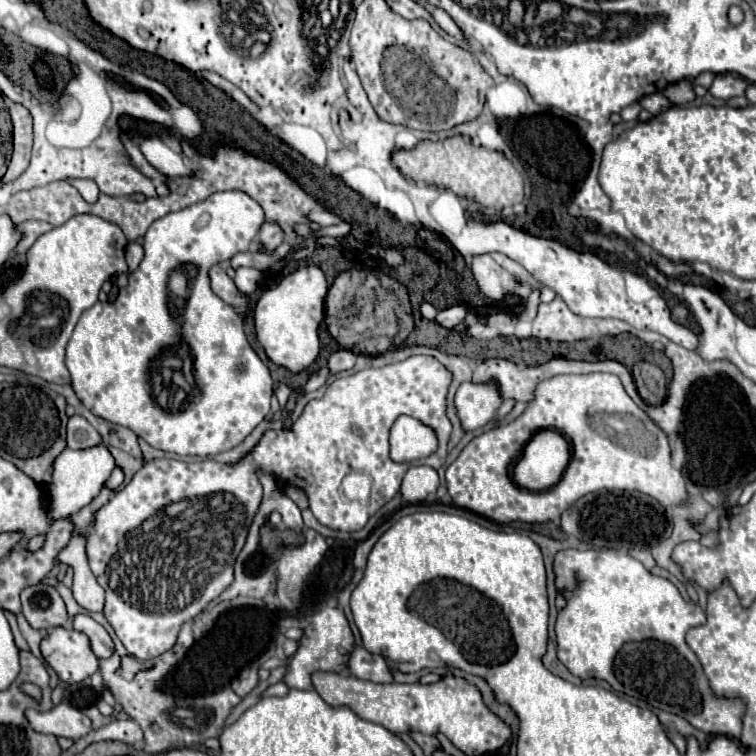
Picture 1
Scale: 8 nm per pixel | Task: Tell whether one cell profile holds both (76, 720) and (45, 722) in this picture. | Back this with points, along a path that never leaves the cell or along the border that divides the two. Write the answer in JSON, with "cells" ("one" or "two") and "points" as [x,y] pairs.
{"cells":"one","points":[[60,718]]}

